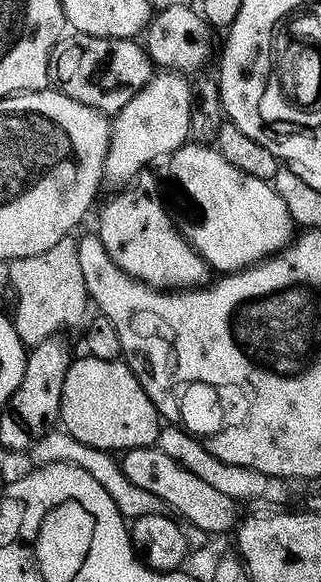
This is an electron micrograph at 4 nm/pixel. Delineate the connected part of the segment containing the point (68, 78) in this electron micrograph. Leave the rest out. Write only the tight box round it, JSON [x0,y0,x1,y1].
[52,34,156,117]

